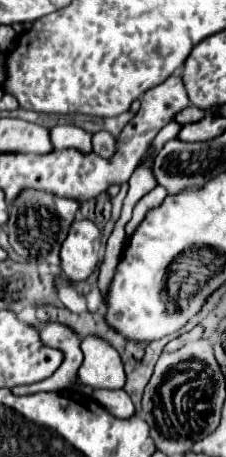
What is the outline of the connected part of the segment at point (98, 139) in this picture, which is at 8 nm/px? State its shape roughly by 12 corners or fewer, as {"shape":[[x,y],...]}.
{"shape":[[93,135],[93,153],[111,159],[117,143],[113,135]]}

